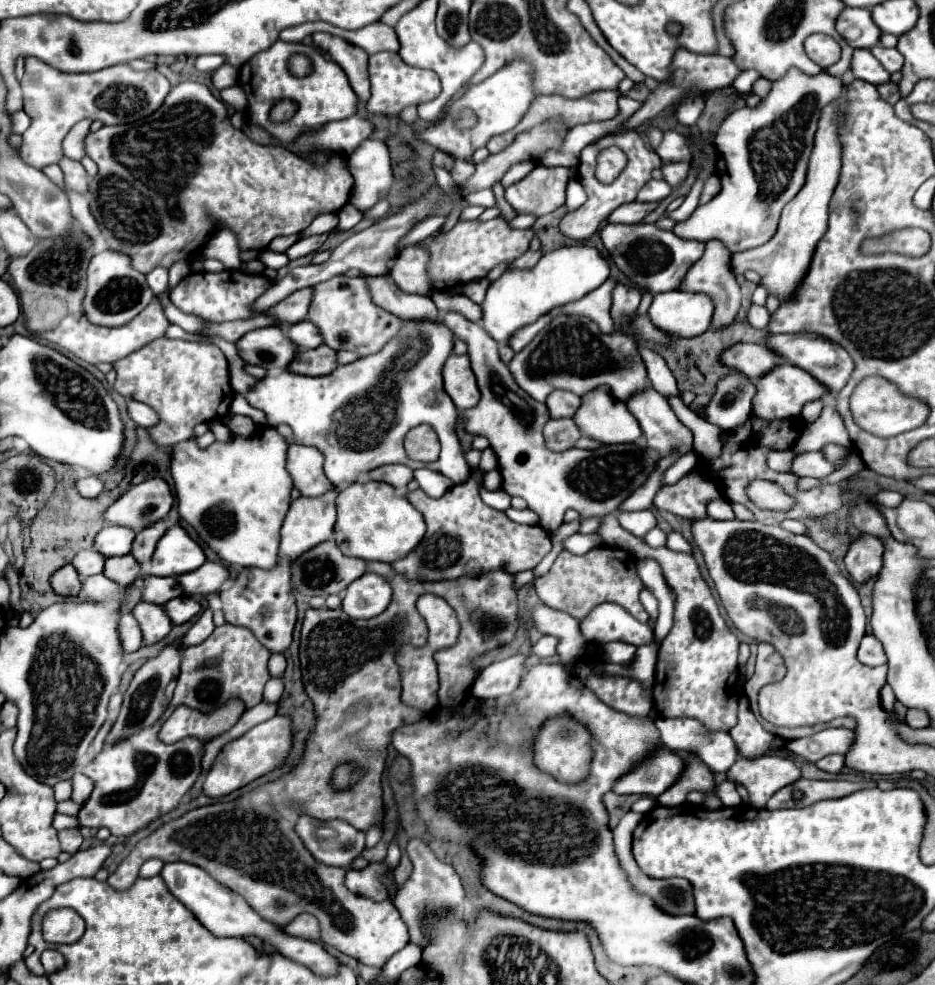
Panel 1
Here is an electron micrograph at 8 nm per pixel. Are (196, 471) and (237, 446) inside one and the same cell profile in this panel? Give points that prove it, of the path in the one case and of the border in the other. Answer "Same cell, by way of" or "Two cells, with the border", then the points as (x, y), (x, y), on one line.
Same cell, by way of (218, 466)

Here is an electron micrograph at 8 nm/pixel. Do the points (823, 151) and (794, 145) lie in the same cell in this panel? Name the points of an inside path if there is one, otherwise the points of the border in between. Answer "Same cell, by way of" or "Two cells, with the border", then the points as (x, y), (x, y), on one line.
Two cells, with the border (792, 201), (806, 184), (809, 160), (814, 150), (814, 139), (818, 132), (822, 111), (832, 101), (840, 100)

